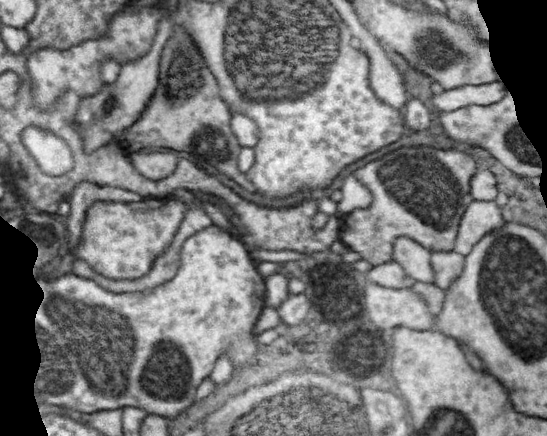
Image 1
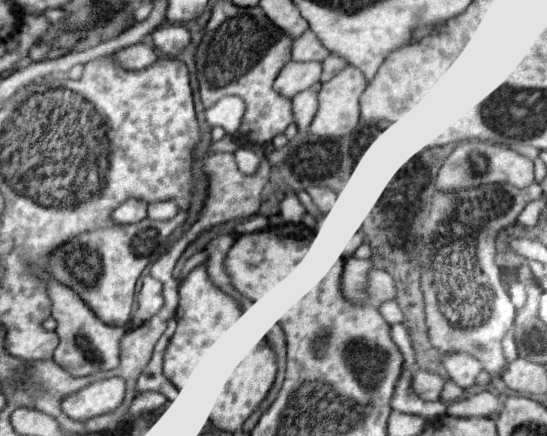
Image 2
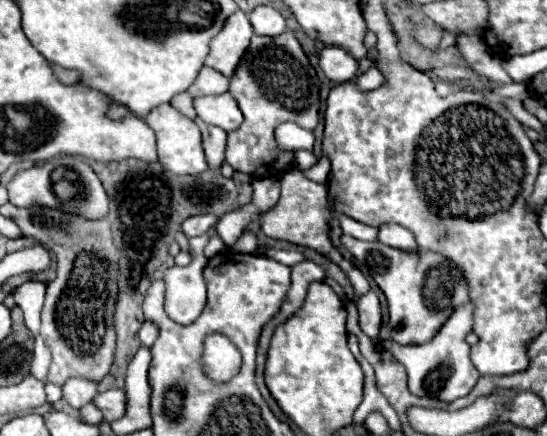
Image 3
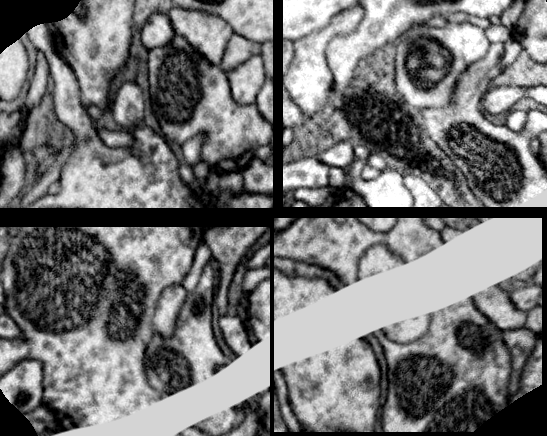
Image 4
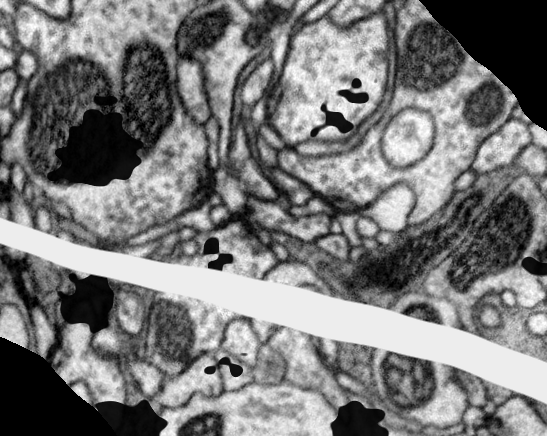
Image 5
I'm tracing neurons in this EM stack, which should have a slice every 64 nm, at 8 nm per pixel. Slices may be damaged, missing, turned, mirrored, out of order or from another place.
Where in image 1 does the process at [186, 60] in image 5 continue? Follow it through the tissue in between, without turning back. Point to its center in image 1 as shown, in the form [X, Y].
[245, 131]

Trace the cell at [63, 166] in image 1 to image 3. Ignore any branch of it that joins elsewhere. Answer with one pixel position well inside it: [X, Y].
[525, 409]

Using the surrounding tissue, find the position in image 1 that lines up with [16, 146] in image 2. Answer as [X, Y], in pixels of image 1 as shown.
[271, 2]

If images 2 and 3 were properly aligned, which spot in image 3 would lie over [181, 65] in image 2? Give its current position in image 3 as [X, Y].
[334, 88]

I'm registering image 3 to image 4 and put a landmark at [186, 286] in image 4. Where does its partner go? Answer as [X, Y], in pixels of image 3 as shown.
[377, 237]

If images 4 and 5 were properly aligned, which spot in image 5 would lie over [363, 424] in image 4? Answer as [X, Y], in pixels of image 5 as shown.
[373, 19]

